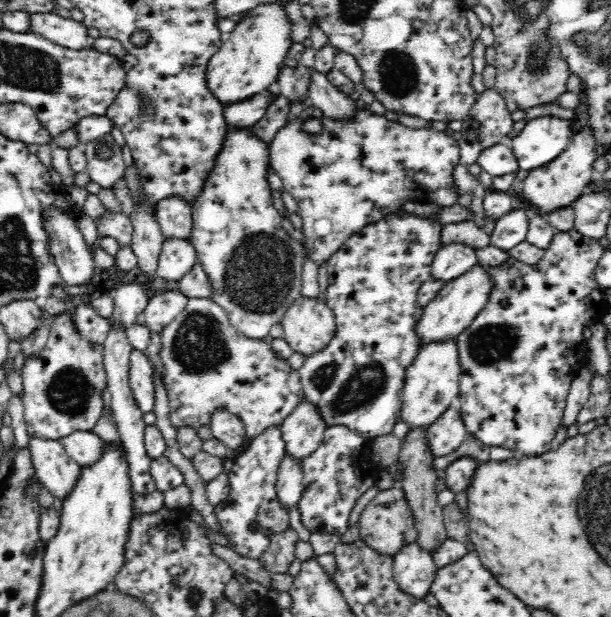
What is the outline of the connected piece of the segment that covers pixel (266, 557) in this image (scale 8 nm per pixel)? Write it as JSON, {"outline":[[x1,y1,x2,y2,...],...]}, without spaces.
{"outline":[[289,527,285,532,270,536,270,545,261,559,265,569,274,573,288,573,291,564,297,559,295,556,299,536,296,530]]}

